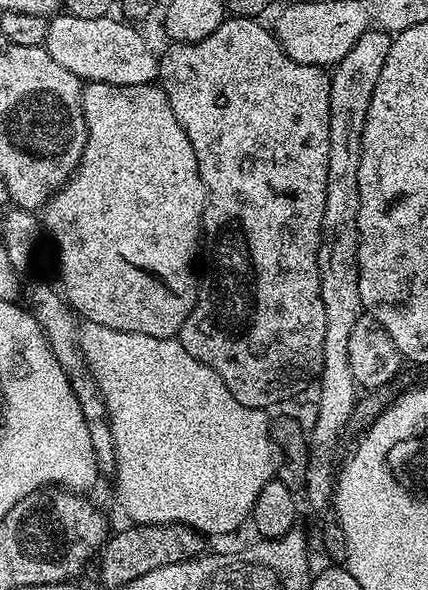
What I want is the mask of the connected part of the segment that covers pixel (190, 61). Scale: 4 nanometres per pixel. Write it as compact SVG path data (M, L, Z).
M227 17L224 18L223 24L213 33L209 33L209 37L205 37L205 41L197 41L196 43L171 43L168 51L164 55L158 56L159 73L158 82L163 88L163 92L167 95L169 105L173 109L173 117L177 117L177 121L181 125L181 129L185 129L185 137L189 137L189 141L193 145L193 153L197 157L197 165L201 173L201 181L207 190L208 203L203 207L203 229L201 239L205 244L205 255L207 251L207 263L211 268L207 271L207 283L202 284L199 292L199 301L194 309L189 313L189 317L183 323L183 328L179 330L178 340L183 344L189 353L193 353L193 357L197 357L197 361L201 361L205 365L209 365L209 369L213 369L221 377L221 381L225 381L225 385L229 389L229 393L233 393L233 397L237 397L237 401L246 407L262 407L271 409L274 403L279 403L294 387L302 385L306 379L314 380L319 372L323 369L323 342L325 341L325 305L321 301L321 281L319 280L319 242L321 241L321 228L323 228L323 218L325 217L325 193L327 192L327 178L329 177L329 89L331 88L331 76L322 67L314 67L313 65L301 65L297 61L293 61L281 49L281 45L275 40L274 34L270 30L267 31L262 27L258 18L240 18Z

